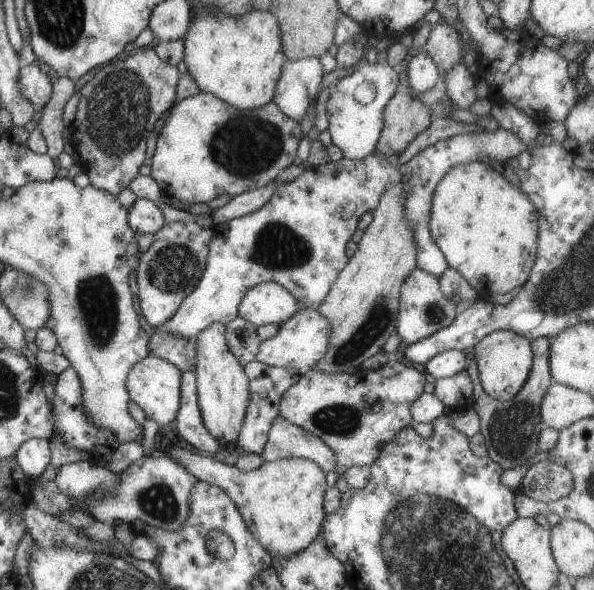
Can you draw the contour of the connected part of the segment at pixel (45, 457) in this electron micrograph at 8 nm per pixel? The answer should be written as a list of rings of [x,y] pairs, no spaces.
[[[44,439],[26,441],[16,453],[19,469],[31,480],[37,480],[51,461],[50,442]]]

